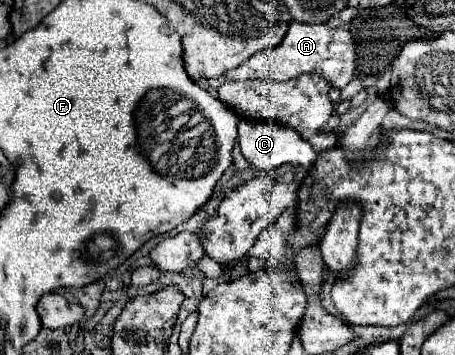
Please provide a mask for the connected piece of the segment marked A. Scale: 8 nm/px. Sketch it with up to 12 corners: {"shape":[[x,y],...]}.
{"shape":[[292,21],[282,43],[226,71],[284,81],[322,75],[342,89],[354,75],[350,31]]}

